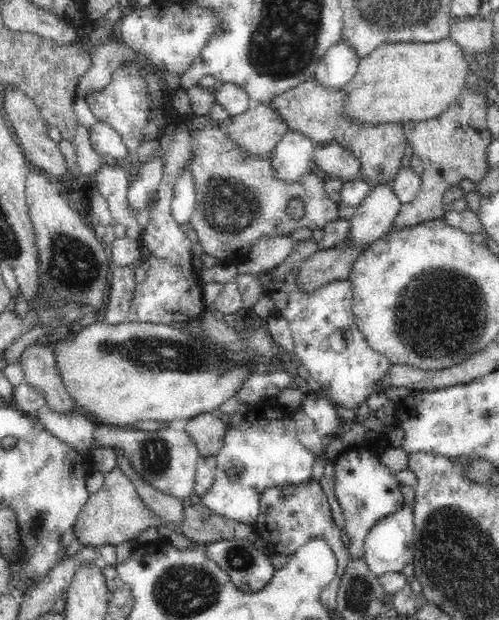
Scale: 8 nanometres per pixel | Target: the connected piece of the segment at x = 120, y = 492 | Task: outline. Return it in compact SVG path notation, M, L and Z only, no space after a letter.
M118 463L105 474L102 488L94 494L89 494L80 514L73 523L73 536L80 539L80 546L92 545L99 549L107 544L118 546L126 541L135 540L138 534L149 526L165 524L154 510L150 510L137 493L135 484L120 469Z

